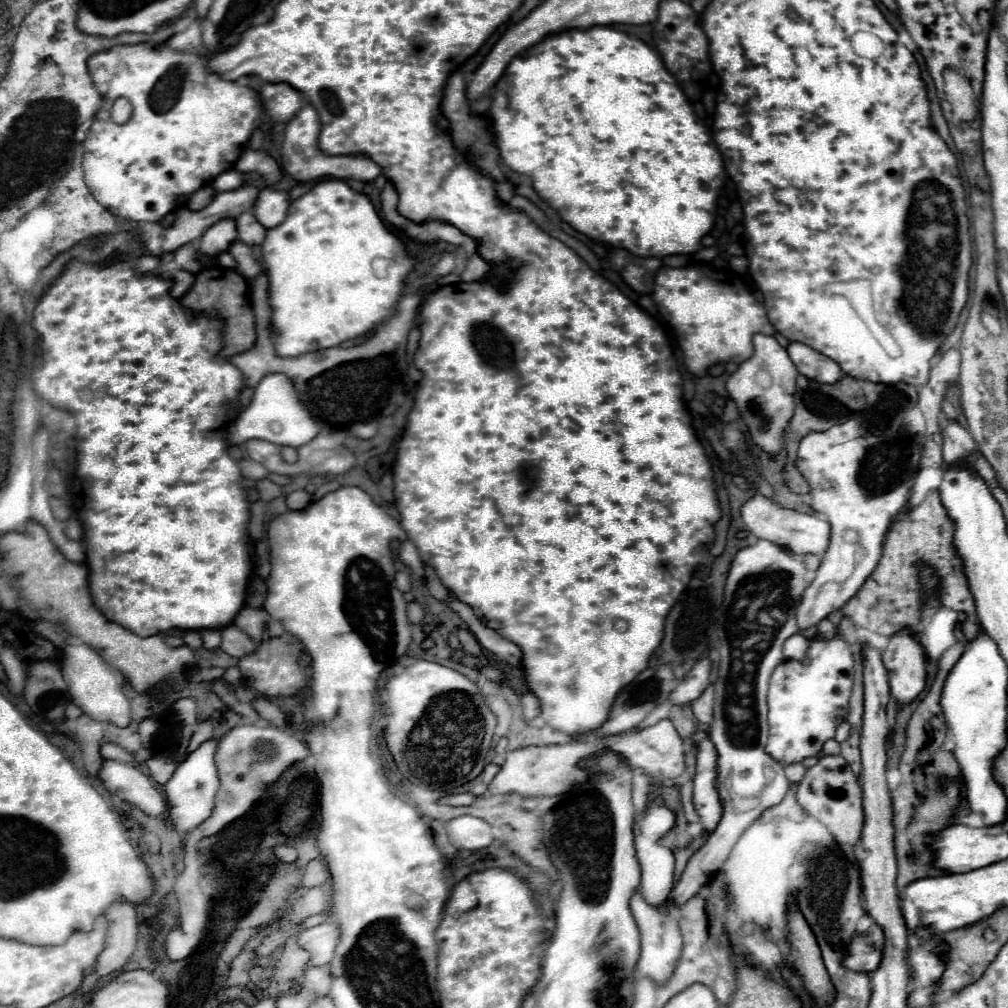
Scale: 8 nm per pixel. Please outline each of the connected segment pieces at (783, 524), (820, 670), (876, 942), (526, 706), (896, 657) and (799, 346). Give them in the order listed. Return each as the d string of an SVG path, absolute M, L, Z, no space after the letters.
M754 495L752 499L748 499L742 509L742 521L746 525L746 529L756 537L756 539L768 539L780 547L788 547L792 553L796 555L804 555L804 553L824 553L828 549L830 543L830 523L810 515L810 513L798 513L792 509L784 509L780 505L776 505L774 501L762 497L762 495Z
M840 635L830 641L816 637L808 653L810 663L784 661L774 669L766 695L770 707L767 715L770 737L766 753L770 753L782 765L818 755L822 743L834 737L836 725L848 713L848 699L854 679L852 651L854 649Z
M872 925L866 933L856 933L850 947L848 957L844 959L844 967L854 971L872 973L882 961L884 949L884 933L880 925Z
M532 693L522 695L522 697L520 697L520 703L522 703L522 709L524 709L524 717L526 717L526 719L538 717L538 713L540 713L540 703L538 703L538 699L536 699Z
M908 629L898 631L890 637L882 661L888 669L890 695L900 705L914 701L926 687L926 651L918 639Z
M792 341L788 345L788 355L794 361L794 365L798 367L798 371L808 379L822 381L822 383L834 383L842 377L842 369L834 359L818 353L816 349L812 349L804 343Z

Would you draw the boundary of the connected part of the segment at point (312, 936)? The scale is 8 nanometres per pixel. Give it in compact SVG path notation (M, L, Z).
M332 921L320 923L312 929L306 929L298 935L298 945L310 953L308 965L312 967L322 967L332 961L332 951L338 943L338 927Z

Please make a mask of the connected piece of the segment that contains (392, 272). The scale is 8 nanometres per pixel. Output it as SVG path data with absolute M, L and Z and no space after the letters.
M342 179L318 181L306 195L292 201L286 219L266 233L260 263L270 281L270 331L278 357L298 357L336 347L386 321L394 315L404 279L416 265L400 237L382 223L372 201Z

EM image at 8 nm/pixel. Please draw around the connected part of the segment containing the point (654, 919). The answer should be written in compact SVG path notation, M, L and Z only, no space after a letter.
M634 893L632 901L630 901L630 909L632 909L632 915L636 919L636 925L638 925L638 931L640 931L640 939L642 939L640 959L636 963L636 979L648 977L654 983L662 985L672 975L672 971L676 967L676 961L680 957L680 951L682 951L680 927L678 927L676 919L670 915L666 903L660 905L660 907L652 907L646 901L642 901L640 893Z

